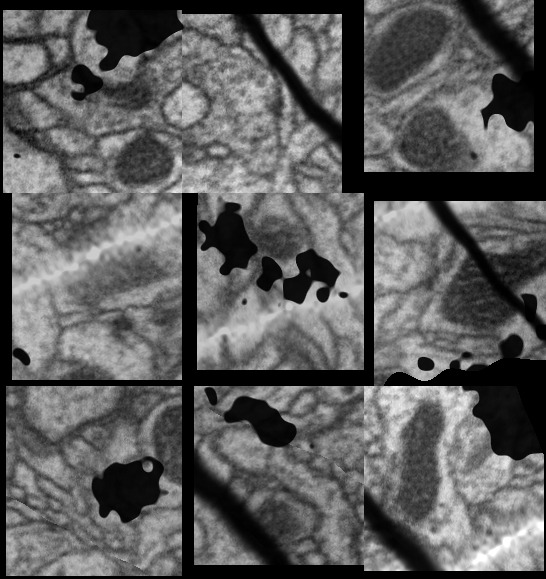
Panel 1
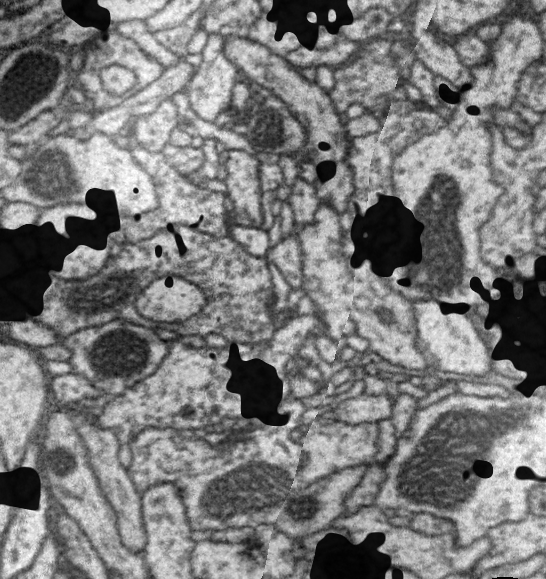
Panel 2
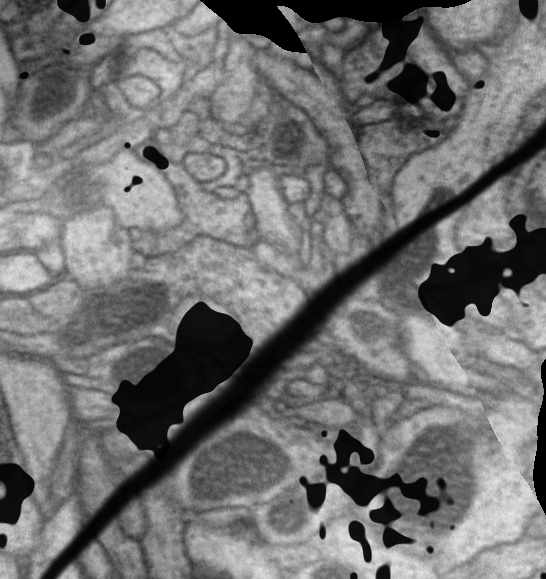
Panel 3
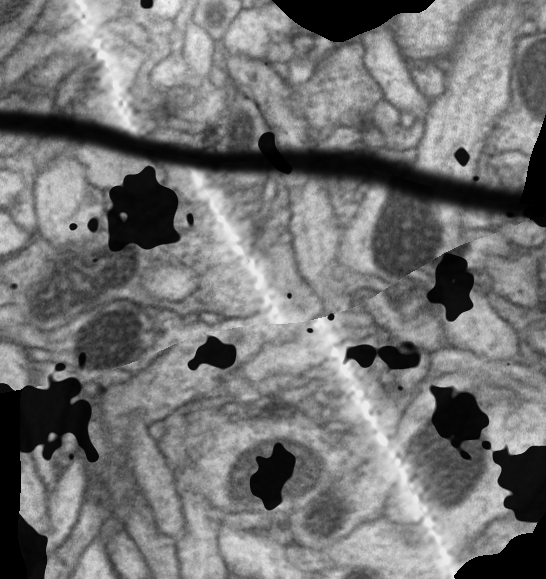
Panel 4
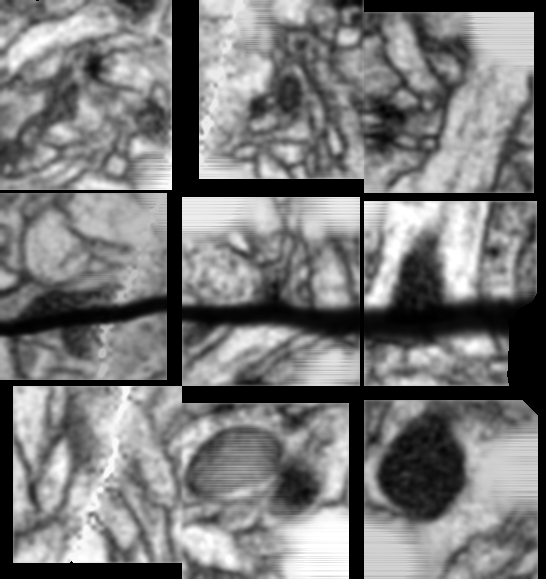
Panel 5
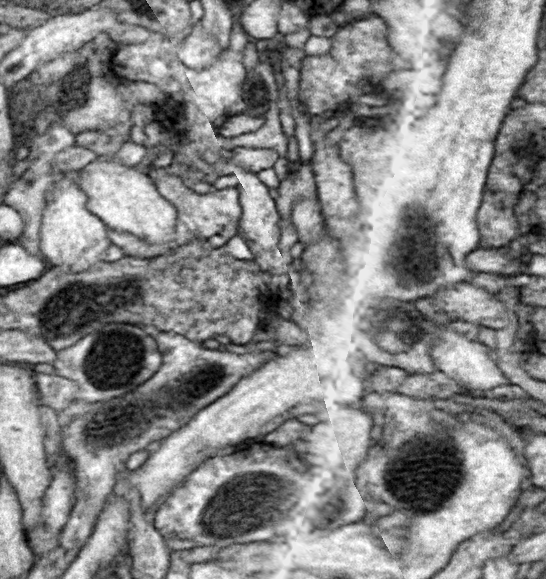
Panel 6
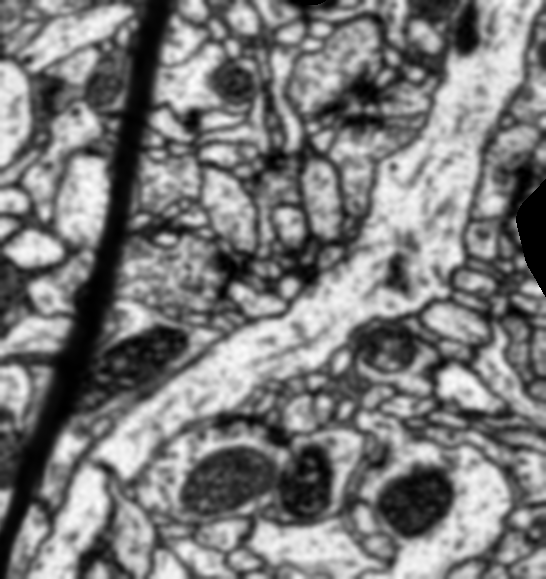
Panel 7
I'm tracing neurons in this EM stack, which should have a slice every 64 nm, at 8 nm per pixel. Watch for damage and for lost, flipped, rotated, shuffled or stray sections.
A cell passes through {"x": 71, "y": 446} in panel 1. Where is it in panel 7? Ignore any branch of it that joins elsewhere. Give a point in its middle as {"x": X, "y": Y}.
{"x": 421, "y": 33}

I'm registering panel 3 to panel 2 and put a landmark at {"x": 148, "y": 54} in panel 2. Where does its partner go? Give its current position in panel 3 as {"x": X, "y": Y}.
{"x": 169, "y": 63}

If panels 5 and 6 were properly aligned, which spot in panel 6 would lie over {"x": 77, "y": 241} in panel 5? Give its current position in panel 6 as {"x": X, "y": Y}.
{"x": 97, "y": 226}

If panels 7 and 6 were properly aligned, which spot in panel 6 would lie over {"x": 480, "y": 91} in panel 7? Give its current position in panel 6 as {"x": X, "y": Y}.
{"x": 494, "y": 74}

